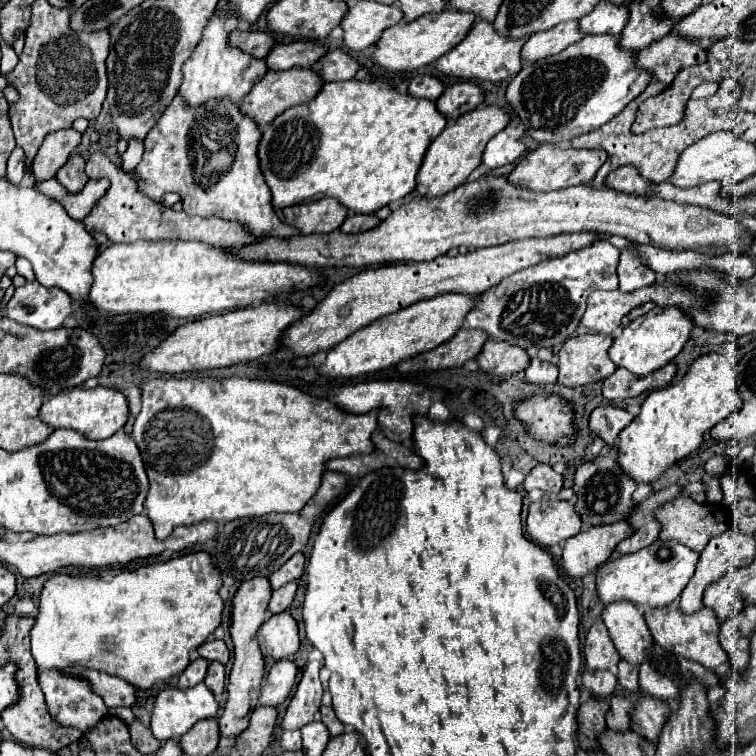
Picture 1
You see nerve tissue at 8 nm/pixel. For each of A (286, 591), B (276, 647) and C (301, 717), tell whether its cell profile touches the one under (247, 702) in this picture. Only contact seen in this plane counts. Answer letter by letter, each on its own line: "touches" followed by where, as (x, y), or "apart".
A: touches (269, 602)
B: touches (257, 636)
C: apart

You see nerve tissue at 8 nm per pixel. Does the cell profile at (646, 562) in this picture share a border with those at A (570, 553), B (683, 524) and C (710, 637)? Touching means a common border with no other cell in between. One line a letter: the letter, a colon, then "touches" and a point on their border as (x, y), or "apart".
A: touches (601, 565)
B: touches (680, 543)
C: touches (659, 607)

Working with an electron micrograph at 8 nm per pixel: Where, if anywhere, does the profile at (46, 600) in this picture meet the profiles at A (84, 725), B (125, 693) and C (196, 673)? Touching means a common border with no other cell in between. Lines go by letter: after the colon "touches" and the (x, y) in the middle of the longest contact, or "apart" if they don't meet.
A: touches (51, 667)
B: touches (104, 672)
C: touches (186, 667)

